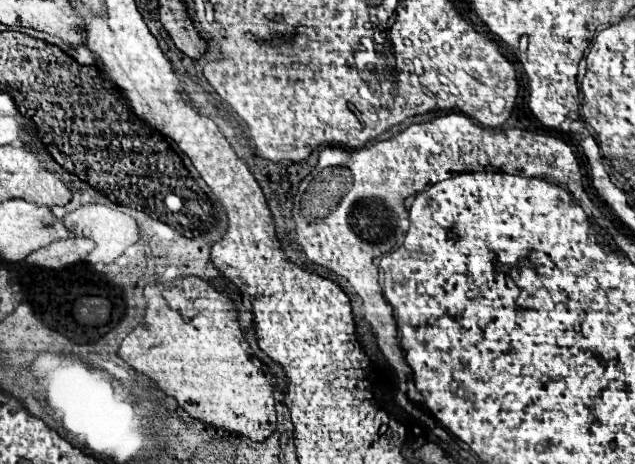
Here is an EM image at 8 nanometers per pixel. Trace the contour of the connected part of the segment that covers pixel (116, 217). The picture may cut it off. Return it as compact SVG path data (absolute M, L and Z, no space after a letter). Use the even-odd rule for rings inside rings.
M88 203L78 207L76 211L68 213L62 223L66 225L68 231L72 231L74 237L88 237L94 241L94 249L90 251L90 255L86 257L88 265L96 265L96 263L112 263L116 257L120 257L126 247L130 247L132 243L138 241L138 227L136 221L120 211L114 211L106 205L100 203Z

